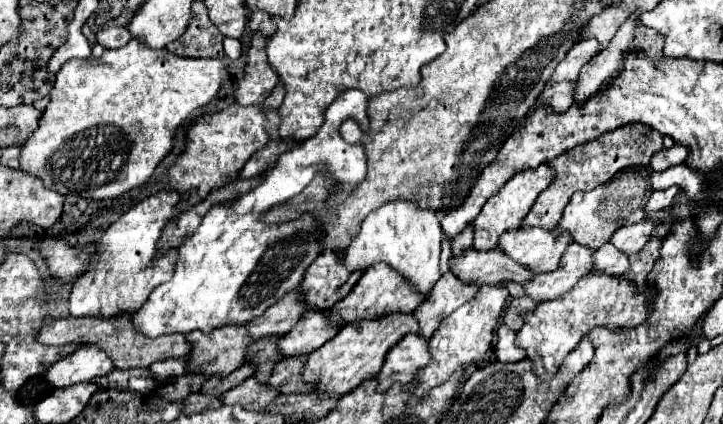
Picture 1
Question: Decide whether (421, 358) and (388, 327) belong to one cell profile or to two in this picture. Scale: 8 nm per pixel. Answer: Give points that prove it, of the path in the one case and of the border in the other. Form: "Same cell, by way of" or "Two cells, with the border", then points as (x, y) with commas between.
Two cells, with the border (377, 377), (384, 364), (386, 353), (404, 335), (410, 333), (419, 334)

